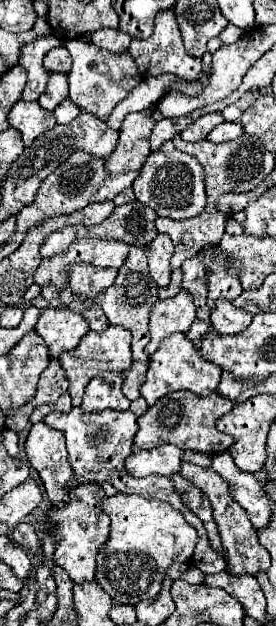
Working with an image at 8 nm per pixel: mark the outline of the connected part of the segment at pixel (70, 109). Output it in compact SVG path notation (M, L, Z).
M69 98L63 100L57 108L55 108L55 118L57 118L57 124L69 124L73 118L77 118L81 114L79 106L75 106Z

